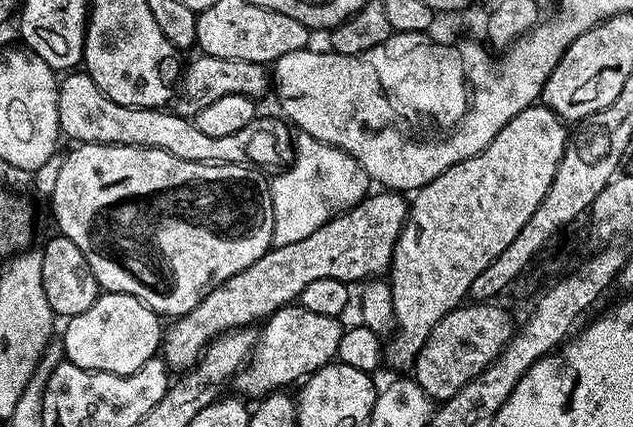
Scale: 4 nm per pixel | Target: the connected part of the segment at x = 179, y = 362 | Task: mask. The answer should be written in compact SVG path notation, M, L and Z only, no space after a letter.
M389 189L379 190L379 195L375 193L367 194L366 198L361 199L357 205L350 207L329 219L316 233L308 233L304 241L292 241L292 245L280 245L279 247L271 246L270 250L264 253L248 269L228 277L218 287L214 287L186 315L177 316L174 323L165 328L162 336L162 346L160 348L161 358L166 360L166 366L175 372L181 373L190 370L199 359L202 358L207 345L213 339L218 338L226 331L235 331L237 327L250 327L251 325L261 324L269 319L273 311L278 311L281 307L293 304L299 298L301 291L306 285L315 280L325 278L336 278L349 285L358 285L371 277L382 277L390 270L390 262L396 249L396 241L402 232L402 226L406 224L406 212L408 203L399 192Z

